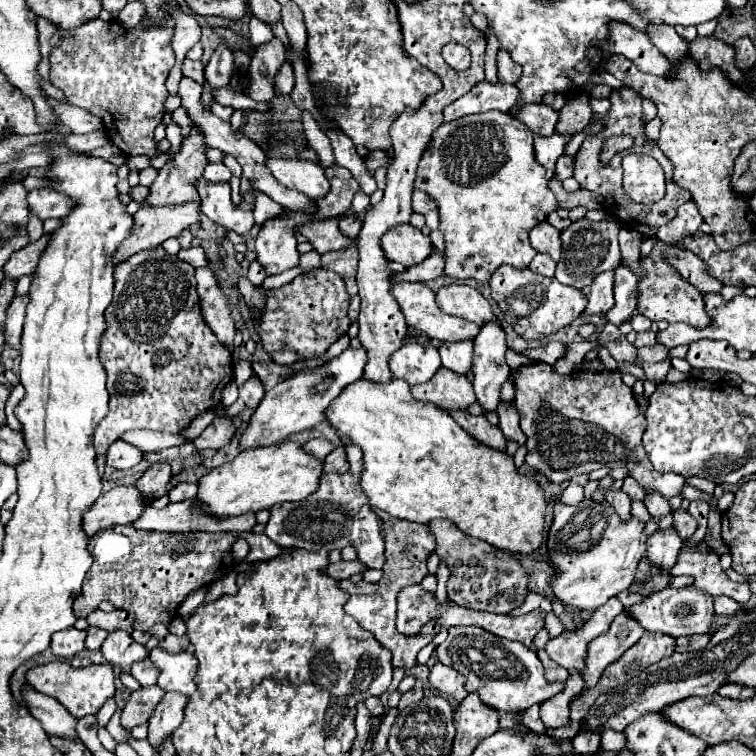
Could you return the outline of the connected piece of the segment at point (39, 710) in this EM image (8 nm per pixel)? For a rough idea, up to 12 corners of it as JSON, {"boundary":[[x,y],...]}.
{"boundary":[[24,686],[30,714],[48,736],[78,740],[78,720],[46,694]]}

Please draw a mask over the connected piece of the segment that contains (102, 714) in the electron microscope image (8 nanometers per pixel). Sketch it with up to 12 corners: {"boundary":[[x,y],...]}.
{"boundary":[[114,698],[98,710],[98,724],[106,726],[114,712]]}

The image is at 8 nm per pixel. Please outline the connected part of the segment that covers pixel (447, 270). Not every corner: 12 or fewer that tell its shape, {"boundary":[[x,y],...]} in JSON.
{"boundary":[[500,110],[444,122],[414,188],[438,206],[442,276],[536,256],[558,204],[534,134]]}

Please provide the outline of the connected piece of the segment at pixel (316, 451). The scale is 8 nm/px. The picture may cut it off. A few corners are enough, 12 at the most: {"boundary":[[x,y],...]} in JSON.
{"boundary":[[310,440],[304,450],[312,458],[324,458],[334,450],[326,440]]}

